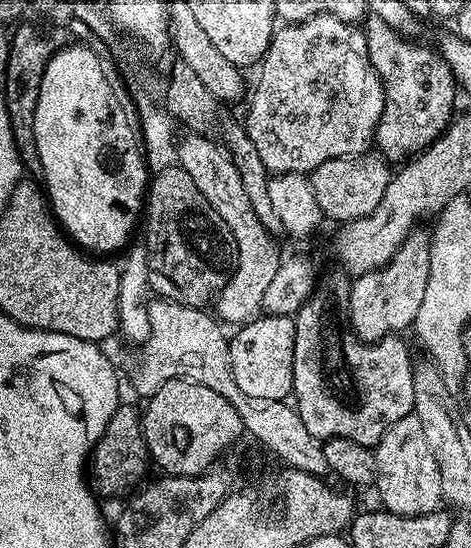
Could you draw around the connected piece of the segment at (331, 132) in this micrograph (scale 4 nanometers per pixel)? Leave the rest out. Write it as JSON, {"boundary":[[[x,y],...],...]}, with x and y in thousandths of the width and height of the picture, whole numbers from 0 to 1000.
{"boundary":[[[667,29],[654,36],[643,36],[635,44],[603,42],[599,47],[586,49],[584,58],[575,64],[575,82],[567,86],[567,99],[548,119],[546,130],[550,130],[550,148],[544,150],[541,162],[535,168],[531,162],[529,168],[533,192],[524,197],[520,232],[529,252],[537,259],[541,277],[554,281],[554,296],[563,296],[569,316],[633,314],[637,318],[658,318],[667,307],[682,303],[682,296],[699,296],[707,288],[724,288],[726,285],[758,285],[777,279],[790,268],[796,252],[796,232],[805,226],[822,175],[813,168],[809,142],[796,133],[783,113],[779,62],[762,44],[743,44],[724,33],[707,33],[705,29]]]}

